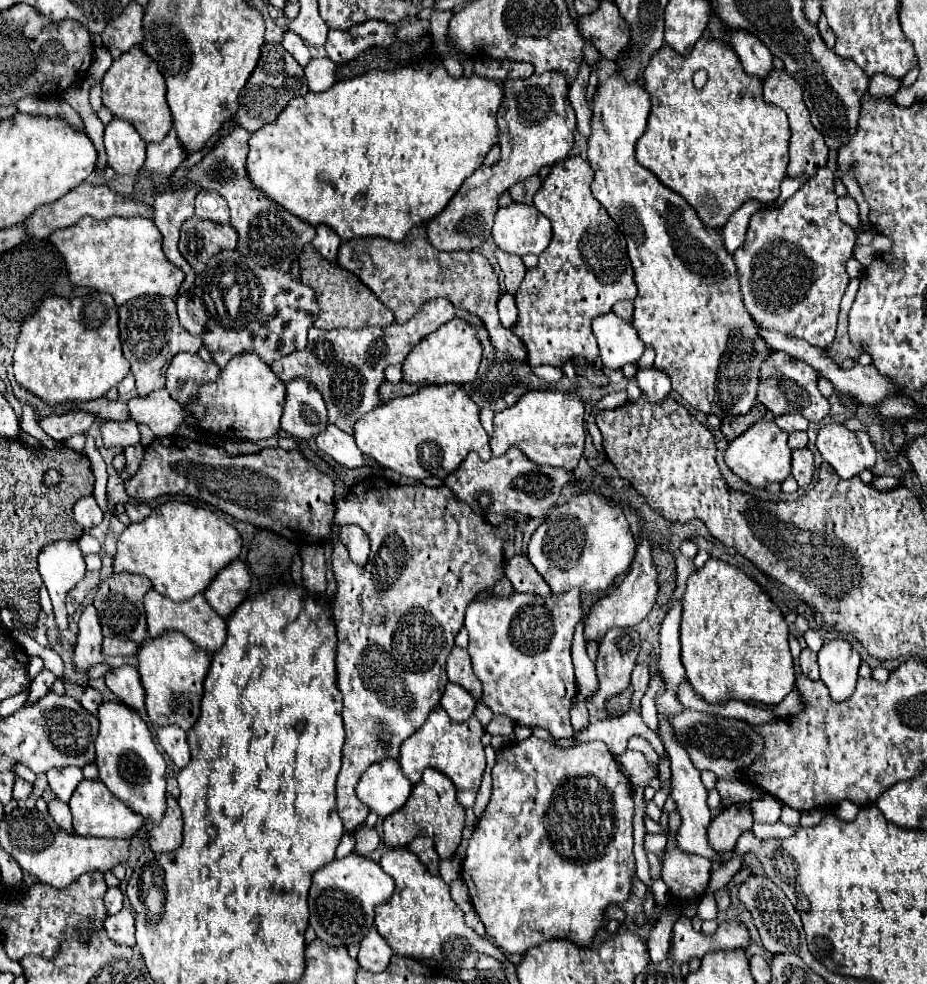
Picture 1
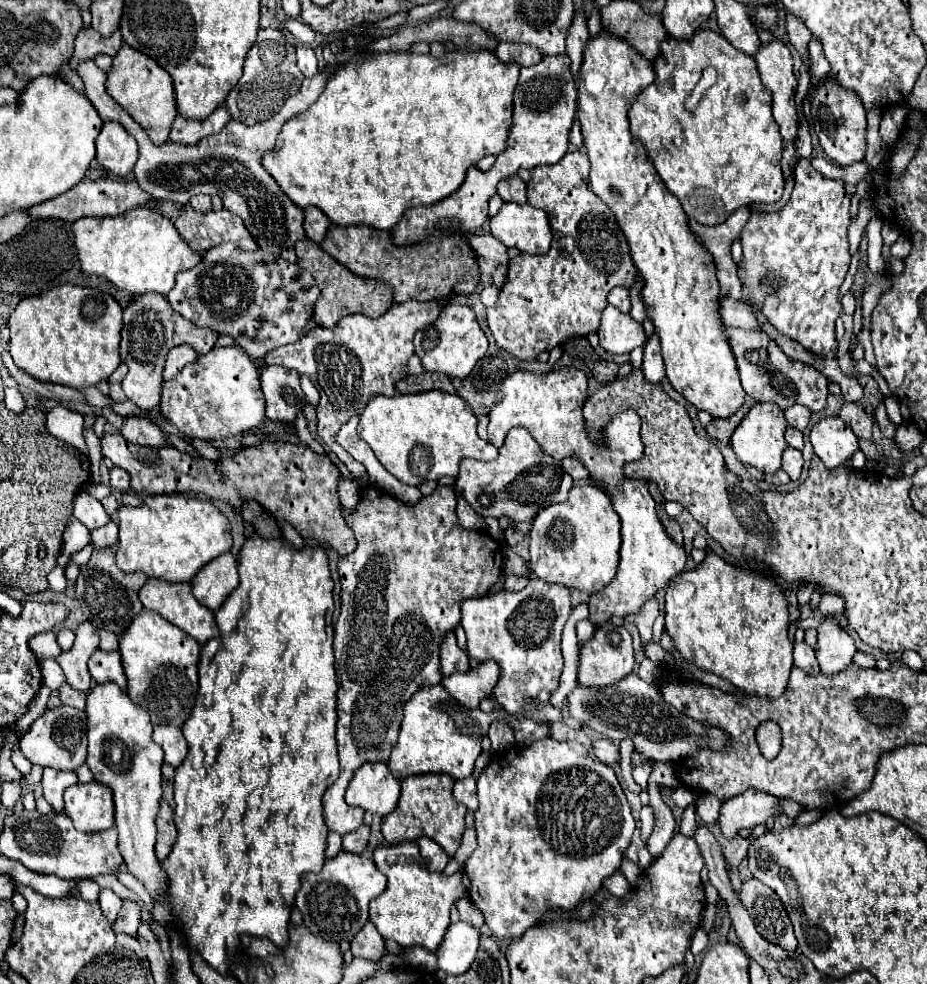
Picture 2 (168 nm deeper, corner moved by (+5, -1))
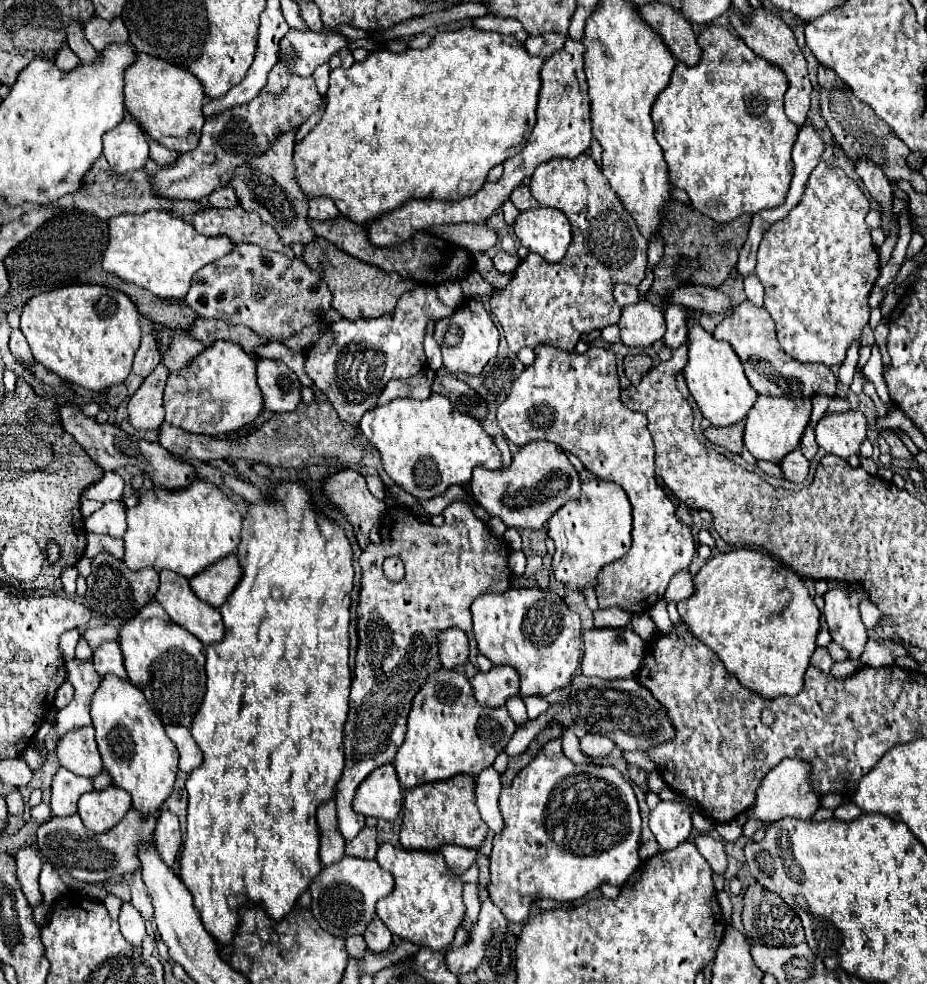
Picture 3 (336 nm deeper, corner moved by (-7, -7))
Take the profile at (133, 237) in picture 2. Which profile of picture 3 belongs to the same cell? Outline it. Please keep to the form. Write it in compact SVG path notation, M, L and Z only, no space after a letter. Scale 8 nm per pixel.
M147 211L143 215L117 215L109 219L109 245L103 253L103 269L131 281L157 297L183 299L195 271L227 255L233 249L229 237L205 237L193 225L169 211Z

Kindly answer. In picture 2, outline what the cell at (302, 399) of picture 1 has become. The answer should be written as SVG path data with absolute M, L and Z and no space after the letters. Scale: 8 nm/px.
M261 367L261 387L263 387L263 395L267 401L265 413L271 421L279 421L279 423L295 423L297 415L303 413L305 405L307 405L307 397L301 389L299 383L299 373L293 369L285 369L285 367Z

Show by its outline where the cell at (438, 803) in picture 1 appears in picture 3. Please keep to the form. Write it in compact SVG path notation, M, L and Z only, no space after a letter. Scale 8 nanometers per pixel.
M455 775L445 781L425 783L405 791L403 823L401 823L401 845L405 849L439 851L441 845L461 845L479 849L485 841L489 827L479 815L475 803L475 779L469 775Z

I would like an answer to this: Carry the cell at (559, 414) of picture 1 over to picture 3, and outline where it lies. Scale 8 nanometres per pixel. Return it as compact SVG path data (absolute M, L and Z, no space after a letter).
M539 345L535 349L533 365L525 367L525 371L515 381L509 397L497 411L497 423L503 435L515 445L523 447L531 441L543 439L553 441L559 447L571 451L579 457L579 461L599 479L613 481L623 487L631 505L633 505L633 545L621 561L613 565L605 565L597 575L597 601L601 609L621 607L631 613L645 613L665 595L665 589L675 573L687 569L691 565L695 543L691 535L691 527L681 523L675 515L673 501L663 493L663 489L655 481L655 449L653 439L647 429L647 417L643 413L631 411L619 399L619 375L615 353L605 347L589 347L585 353L569 353L561 349L553 349L551 345Z

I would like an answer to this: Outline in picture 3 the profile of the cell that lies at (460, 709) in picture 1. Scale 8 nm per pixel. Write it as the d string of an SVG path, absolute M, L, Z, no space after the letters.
M495 665L489 673L477 673L471 685L477 701L489 707L501 707L509 697L519 695L519 677L509 665Z

